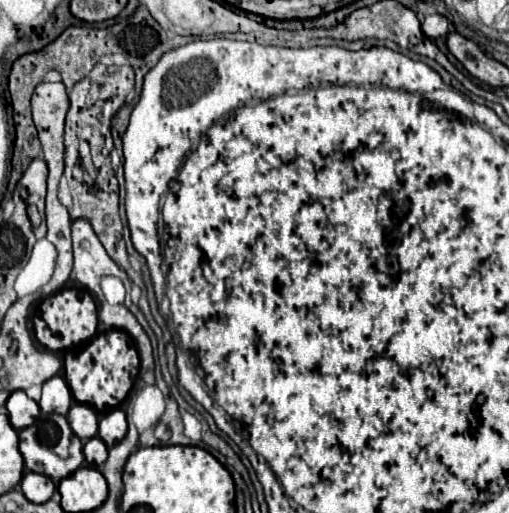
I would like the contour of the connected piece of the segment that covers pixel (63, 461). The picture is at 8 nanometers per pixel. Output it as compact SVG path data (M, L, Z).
M40 414L38 420L20 430L20 454L24 456L24 466L30 472L44 474L54 482L60 482L64 476L70 476L84 464L84 452L80 438L72 432L66 416L62 414Z

